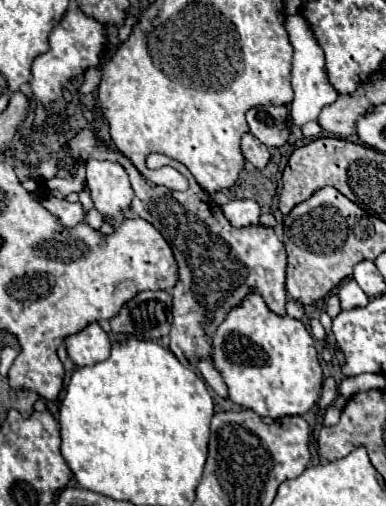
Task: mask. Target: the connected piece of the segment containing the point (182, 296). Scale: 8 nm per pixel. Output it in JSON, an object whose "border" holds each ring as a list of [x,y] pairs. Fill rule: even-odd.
{"border":[[[91,130],[79,132],[73,138],[71,148],[67,146],[65,150],[75,162],[87,162],[91,158],[119,162],[127,170],[131,188],[135,192],[131,210],[143,220],[151,222],[163,234],[169,246],[175,250],[179,278],[171,294],[173,296],[173,324],[169,332],[171,336],[169,350],[179,360],[197,362],[203,358],[211,358],[213,356],[211,340],[213,340],[213,332],[217,330],[217,324],[221,324],[221,320],[225,320],[225,316],[233,308],[237,308],[237,304],[241,304],[245,296],[253,292],[257,292],[265,300],[271,312],[275,312],[277,316],[285,316],[287,254],[285,254],[283,242],[277,238],[273,228],[261,226],[261,224],[249,226],[249,228],[233,228],[223,216],[221,208],[195,182],[191,172],[183,164],[175,162],[173,158],[167,158],[165,154],[151,154],[147,158],[147,164],[175,166],[183,176],[189,178],[187,192],[173,192],[163,186],[151,188],[147,180],[139,174],[139,170],[133,166],[131,160],[127,160],[121,152],[107,150]],[[211,208],[217,208],[217,216],[213,214]]]}

